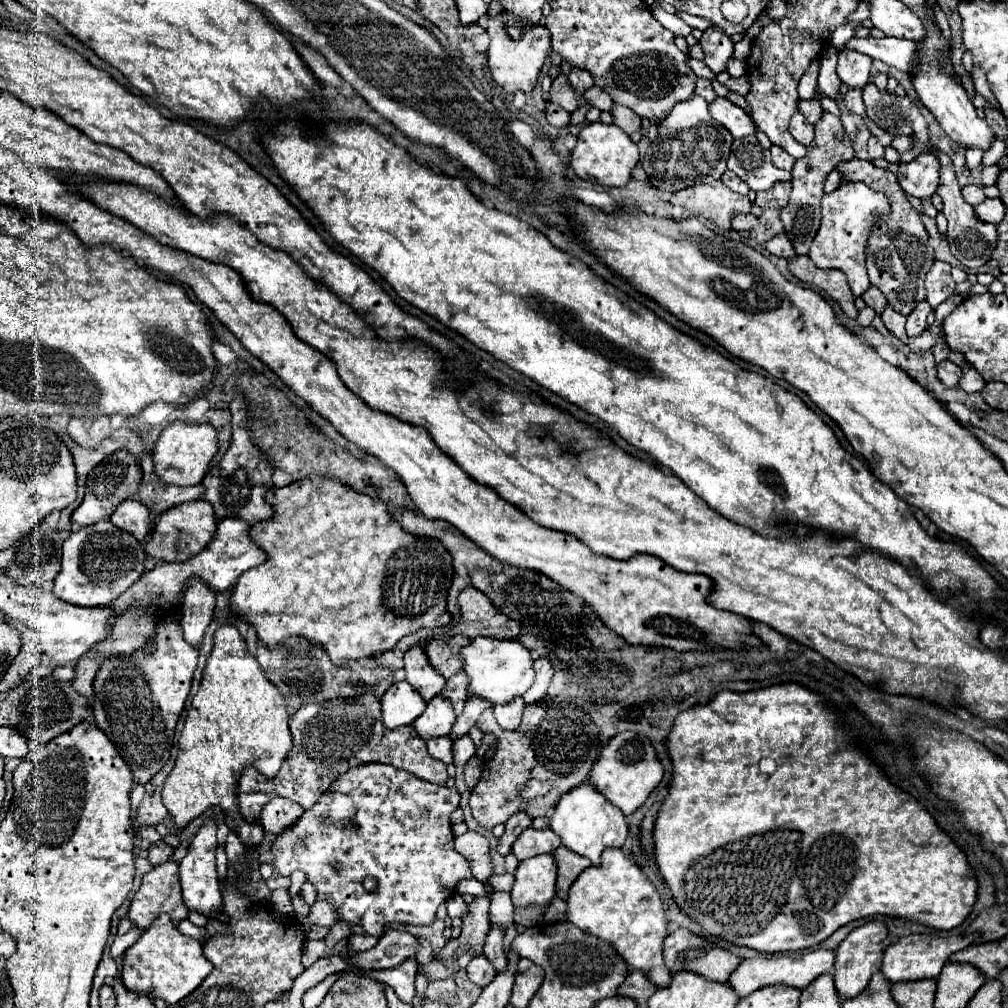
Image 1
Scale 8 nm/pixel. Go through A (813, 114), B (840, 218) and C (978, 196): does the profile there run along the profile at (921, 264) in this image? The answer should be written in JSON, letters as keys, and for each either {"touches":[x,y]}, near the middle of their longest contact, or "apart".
{"A":"apart","B":{"touches":[875,221]},"C":"apart"}

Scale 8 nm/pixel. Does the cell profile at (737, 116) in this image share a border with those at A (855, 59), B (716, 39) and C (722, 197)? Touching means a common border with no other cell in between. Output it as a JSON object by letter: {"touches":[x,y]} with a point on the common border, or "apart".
{"A":"apart","B":"apart","C":"apart"}

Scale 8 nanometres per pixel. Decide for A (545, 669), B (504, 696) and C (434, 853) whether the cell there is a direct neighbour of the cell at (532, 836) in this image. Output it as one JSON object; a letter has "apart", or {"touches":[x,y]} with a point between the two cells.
{"A":"apart","B":"apart","C":"apart"}

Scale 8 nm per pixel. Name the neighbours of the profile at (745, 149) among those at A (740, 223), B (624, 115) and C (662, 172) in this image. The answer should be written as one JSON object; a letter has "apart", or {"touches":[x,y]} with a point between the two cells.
{"A":"apart","B":"apart","C":{"touches":[729,153]}}

